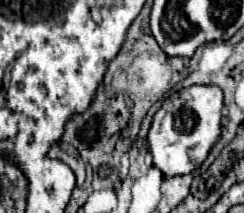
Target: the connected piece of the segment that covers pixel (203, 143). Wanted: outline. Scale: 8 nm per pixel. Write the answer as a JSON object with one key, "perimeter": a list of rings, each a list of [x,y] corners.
{"perimeter":[[[192,85],[172,93],[164,101],[148,133],[148,149],[154,157],[154,167],[158,167],[164,177],[188,175],[206,161],[222,133],[222,99],[224,95],[218,85]]]}

